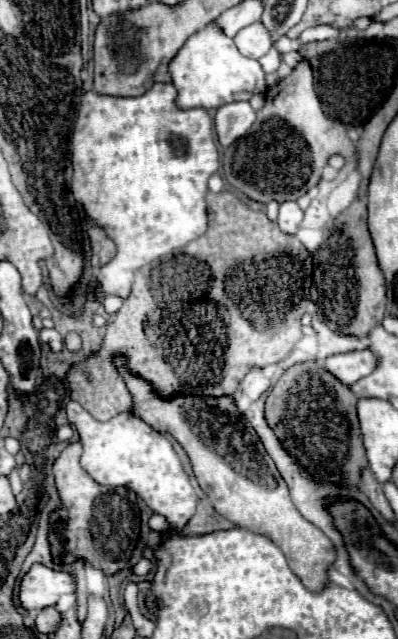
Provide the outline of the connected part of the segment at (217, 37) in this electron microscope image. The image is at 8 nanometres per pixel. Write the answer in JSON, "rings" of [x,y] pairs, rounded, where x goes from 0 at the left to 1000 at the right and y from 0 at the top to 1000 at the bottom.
{"rings":[[[545,34],[495,47],[425,100],[435,135],[450,144],[445,163],[455,169],[550,169],[590,156],[626,156],[636,147],[666,144],[666,113],[636,91],[606,88],[585,59],[555,50]]]}

